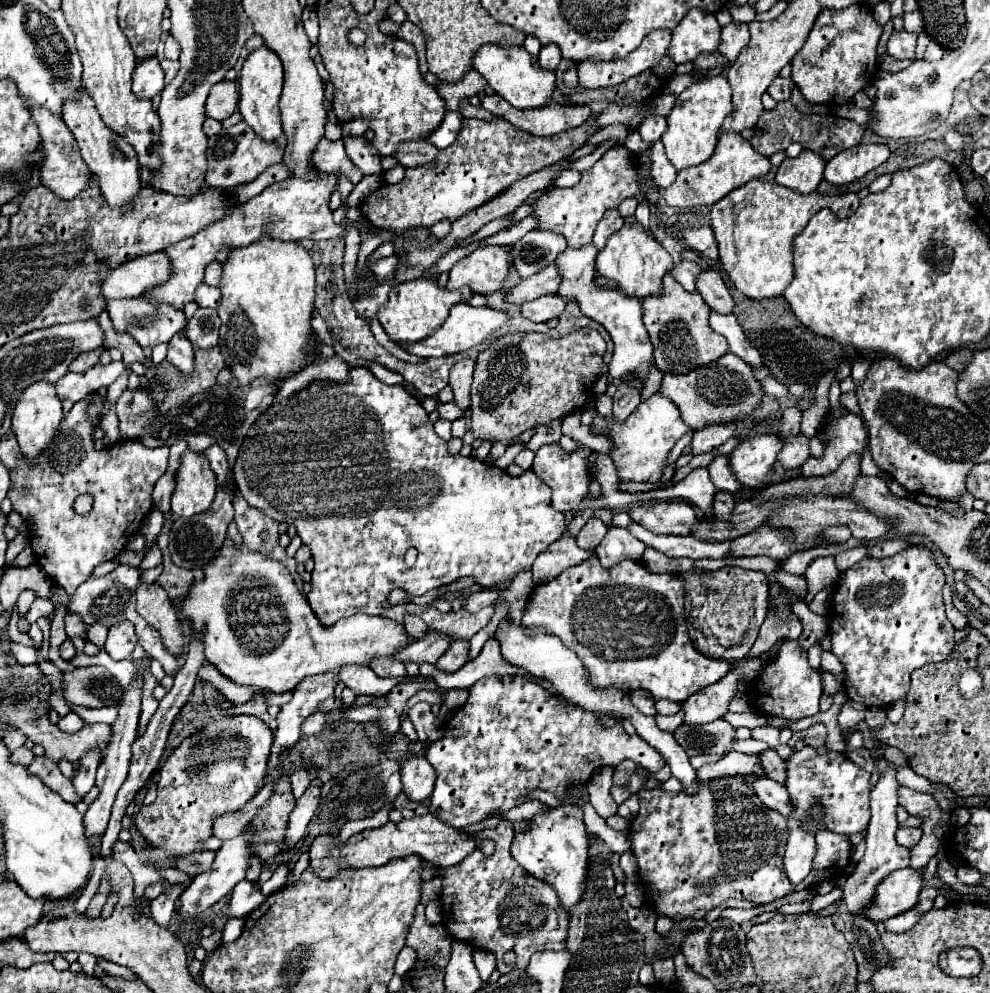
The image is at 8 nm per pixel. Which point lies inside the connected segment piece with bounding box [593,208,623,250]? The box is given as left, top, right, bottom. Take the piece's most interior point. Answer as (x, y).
(611, 222)

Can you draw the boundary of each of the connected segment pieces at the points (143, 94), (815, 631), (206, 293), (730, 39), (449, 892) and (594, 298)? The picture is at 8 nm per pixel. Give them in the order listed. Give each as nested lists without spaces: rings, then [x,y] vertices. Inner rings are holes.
[[[155,56],[137,62],[133,70],[133,92],[139,98],[153,98],[165,88],[165,74]]]
[[[797,601],[791,604],[792,612],[799,616],[803,632],[798,638],[799,646],[808,650],[815,642],[820,642],[826,634],[827,620],[824,616],[809,610],[805,602]]]
[[[203,282],[195,290],[195,304],[199,308],[217,308],[219,302],[221,302],[221,292],[215,286],[209,286],[209,284]]]
[[[731,22],[721,28],[721,44],[717,50],[729,62],[735,62],[737,54],[747,46],[747,42],[749,42],[749,26],[741,22]]]
[[[501,820],[497,826],[473,832],[471,836],[477,844],[473,854],[469,854],[469,858],[461,860],[457,866],[439,870],[443,876],[441,902],[443,910],[447,910],[443,914],[443,926],[449,930],[449,934],[471,944],[473,948],[491,950],[497,956],[497,970],[501,974],[509,974],[515,968],[525,968],[531,954],[537,950],[565,948],[569,912],[561,906],[557,892],[547,882],[533,878],[511,856],[511,822]],[[485,838],[491,838],[497,844],[495,854],[489,858],[485,858],[479,850],[479,844]],[[507,952],[515,952],[513,964],[503,960]]]
[[[585,244],[581,248],[565,248],[557,256],[555,264],[559,270],[559,278],[561,278],[557,294],[575,302],[587,318],[601,322],[603,328],[609,332],[609,336],[615,344],[613,360],[609,362],[609,374],[613,378],[621,378],[629,370],[645,376],[649,370],[651,358],[653,358],[653,346],[651,346],[649,334],[643,326],[641,302],[639,302],[639,298],[627,296],[619,288],[603,288],[595,282],[597,280],[597,268],[595,268],[597,252],[599,250],[593,244]]]

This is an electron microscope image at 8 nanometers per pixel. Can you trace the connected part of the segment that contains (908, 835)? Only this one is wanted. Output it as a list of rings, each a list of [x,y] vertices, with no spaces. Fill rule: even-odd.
[[[899,828],[895,834],[895,840],[899,846],[911,850],[921,840],[921,830],[919,828]]]

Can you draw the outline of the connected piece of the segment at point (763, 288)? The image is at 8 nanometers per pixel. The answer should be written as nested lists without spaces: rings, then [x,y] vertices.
[[[751,180],[721,198],[711,210],[711,228],[719,244],[719,260],[729,280],[753,300],[781,296],[793,280],[793,238],[807,226],[809,218],[821,208],[829,208],[839,218],[849,218],[859,206],[857,194],[827,196],[799,194],[773,180]]]

